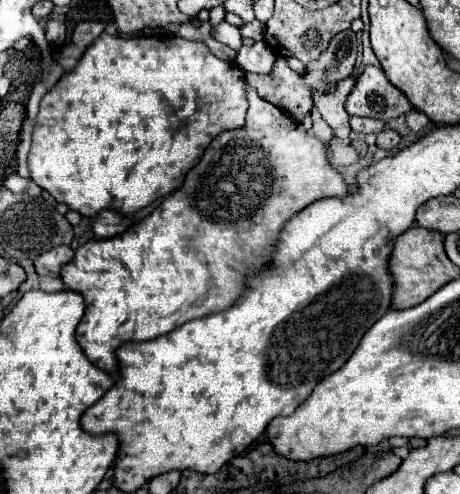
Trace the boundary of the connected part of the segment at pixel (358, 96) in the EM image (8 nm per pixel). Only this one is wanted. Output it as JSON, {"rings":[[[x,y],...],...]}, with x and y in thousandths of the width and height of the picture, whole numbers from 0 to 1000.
{"rings":[[[793,136],[754,196],[759,233],[846,245],[889,229],[889,200],[846,168],[824,136]]]}

